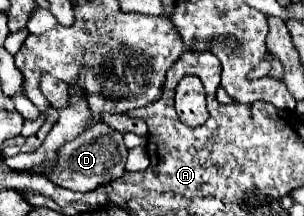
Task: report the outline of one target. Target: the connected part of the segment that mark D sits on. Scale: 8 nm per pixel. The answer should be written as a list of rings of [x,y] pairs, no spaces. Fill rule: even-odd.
[[[94,123],[86,133],[82,133],[78,139],[74,139],[72,143],[64,145],[64,149],[60,149],[58,169],[52,171],[48,179],[56,181],[58,185],[66,189],[86,193],[86,191],[92,191],[100,185],[108,185],[110,181],[122,177],[126,157],[128,157],[128,149],[120,133],[104,123]]]

